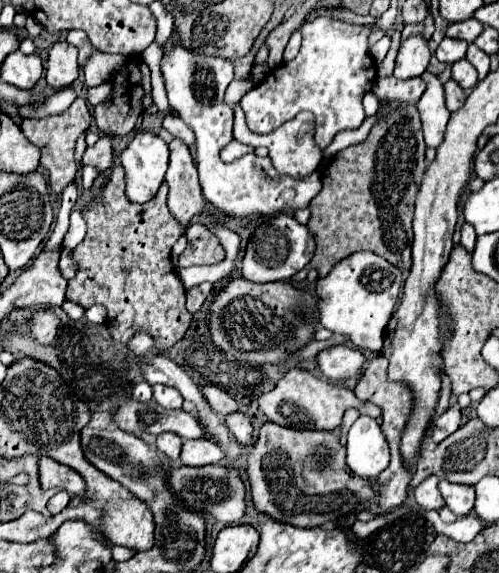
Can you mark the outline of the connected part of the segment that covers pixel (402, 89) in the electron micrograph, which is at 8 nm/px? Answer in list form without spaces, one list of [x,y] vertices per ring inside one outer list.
[[[385,77],[373,87],[373,95],[379,101],[397,101],[397,103],[417,103],[425,91],[421,77],[399,81],[395,77]]]

